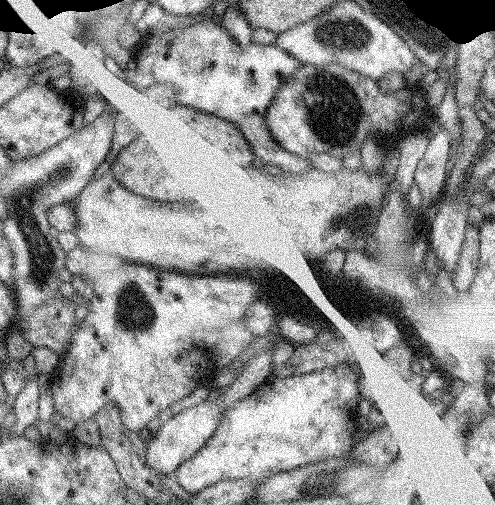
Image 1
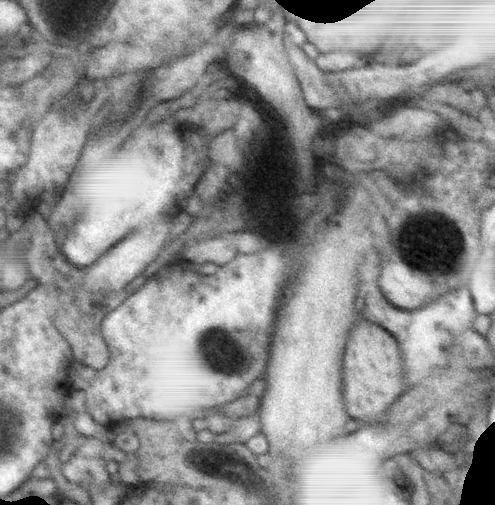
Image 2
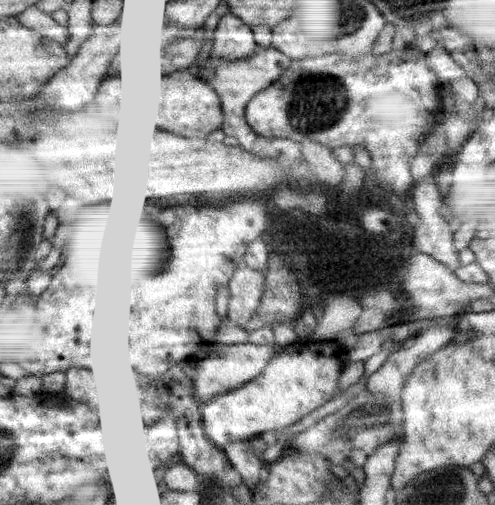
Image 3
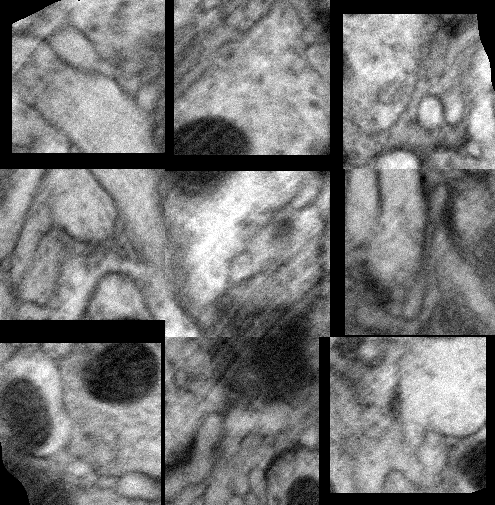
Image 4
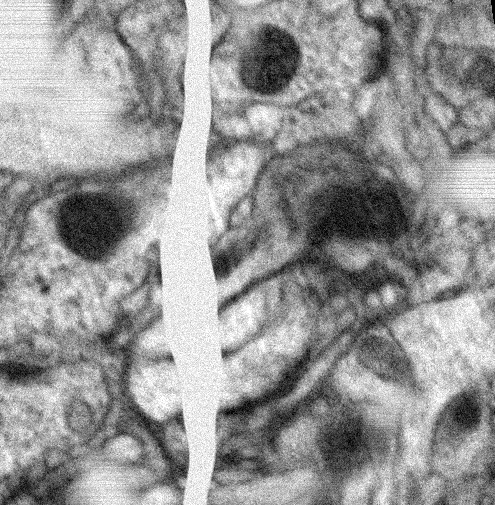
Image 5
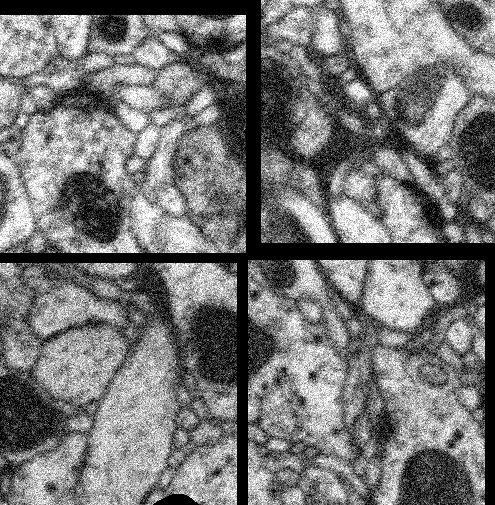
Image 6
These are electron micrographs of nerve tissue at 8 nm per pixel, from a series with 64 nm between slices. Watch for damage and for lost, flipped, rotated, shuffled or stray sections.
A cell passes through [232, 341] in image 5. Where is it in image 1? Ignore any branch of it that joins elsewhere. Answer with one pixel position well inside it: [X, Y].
[182, 436]

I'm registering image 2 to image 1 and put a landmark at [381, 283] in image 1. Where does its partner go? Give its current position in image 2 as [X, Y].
[298, 146]

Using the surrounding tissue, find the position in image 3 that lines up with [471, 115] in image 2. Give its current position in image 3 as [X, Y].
[453, 87]

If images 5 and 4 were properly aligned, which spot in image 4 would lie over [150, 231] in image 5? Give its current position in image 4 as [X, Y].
[223, 221]

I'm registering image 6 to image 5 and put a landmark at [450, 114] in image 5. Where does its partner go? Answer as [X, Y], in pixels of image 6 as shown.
[152, 42]

